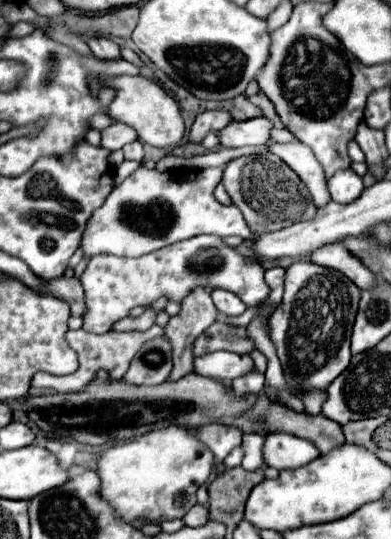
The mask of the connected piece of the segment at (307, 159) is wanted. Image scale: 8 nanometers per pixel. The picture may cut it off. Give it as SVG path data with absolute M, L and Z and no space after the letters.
M295 142L295 144L273 144L271 152L277 154L281 160L285 160L297 176L305 182L309 188L313 202L317 208L327 206L331 202L329 190L327 190L327 178L323 166L317 162L315 154L309 150L309 146Z

